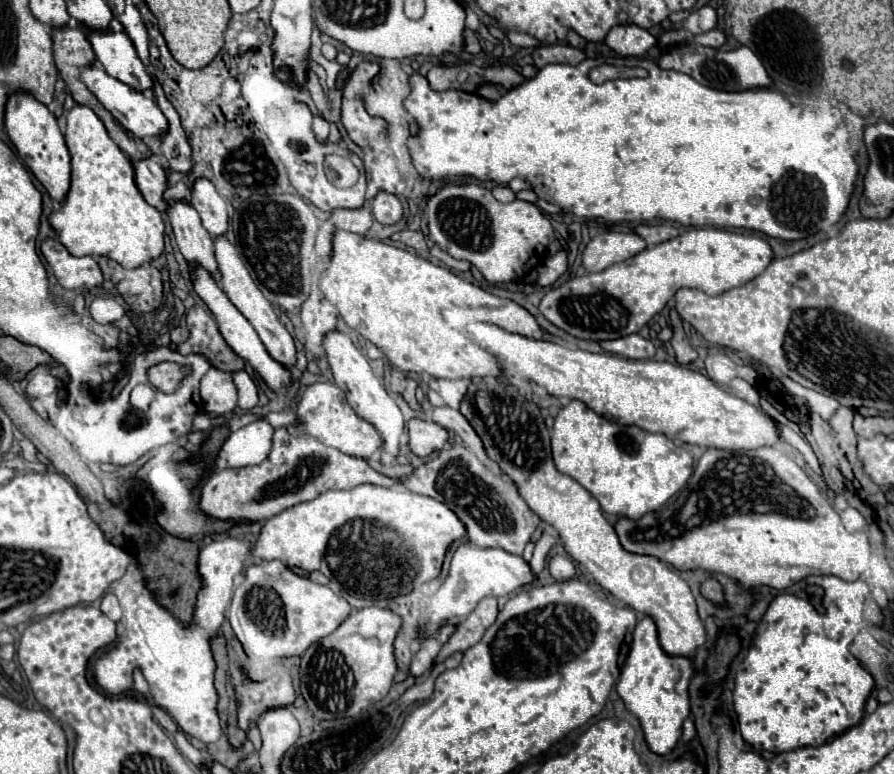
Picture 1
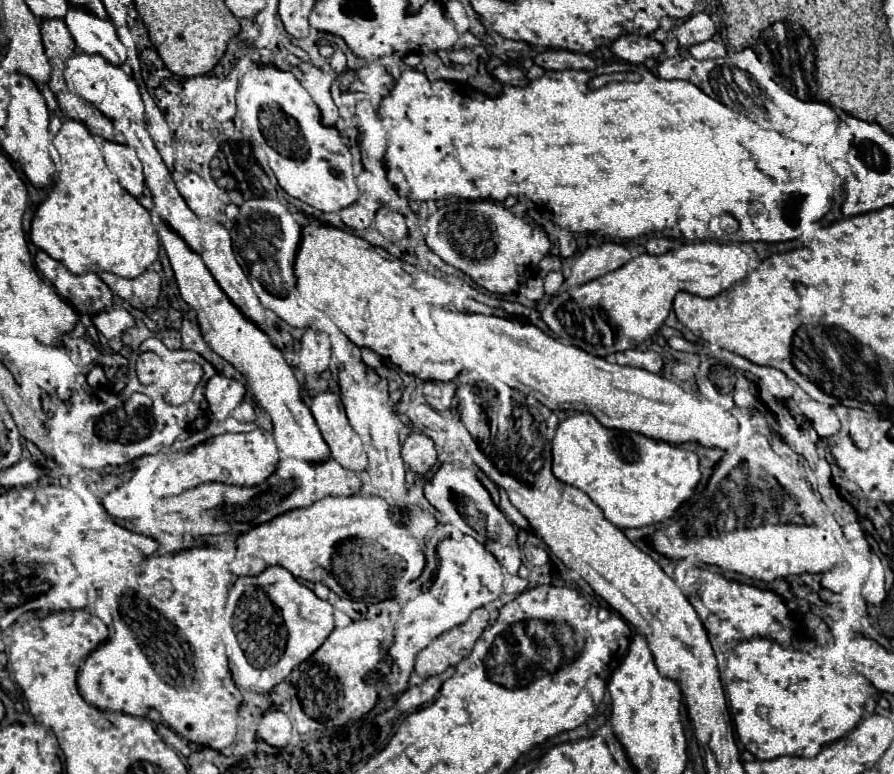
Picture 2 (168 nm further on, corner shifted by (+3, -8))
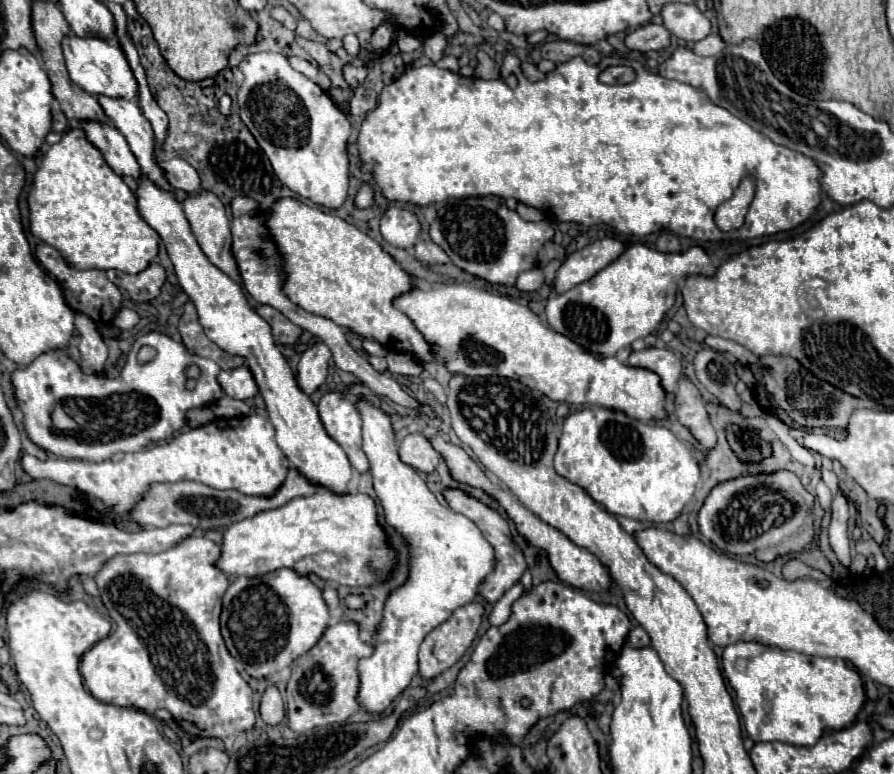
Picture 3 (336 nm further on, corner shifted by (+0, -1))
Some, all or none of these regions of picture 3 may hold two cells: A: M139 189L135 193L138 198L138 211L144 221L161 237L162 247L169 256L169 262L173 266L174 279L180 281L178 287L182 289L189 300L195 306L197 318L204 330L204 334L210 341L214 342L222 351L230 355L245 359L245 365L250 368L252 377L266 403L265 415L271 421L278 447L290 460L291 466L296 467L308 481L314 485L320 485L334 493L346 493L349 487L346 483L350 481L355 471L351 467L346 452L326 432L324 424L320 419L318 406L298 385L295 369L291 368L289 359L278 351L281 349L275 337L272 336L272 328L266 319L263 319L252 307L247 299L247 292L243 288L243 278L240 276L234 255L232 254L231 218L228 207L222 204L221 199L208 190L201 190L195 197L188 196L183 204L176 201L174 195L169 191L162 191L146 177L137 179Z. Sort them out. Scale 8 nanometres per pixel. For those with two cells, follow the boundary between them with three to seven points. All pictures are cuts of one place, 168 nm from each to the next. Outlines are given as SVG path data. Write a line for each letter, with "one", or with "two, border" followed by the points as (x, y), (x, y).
A: two, border (183, 204), (183, 213), (203, 254), (242, 286)

